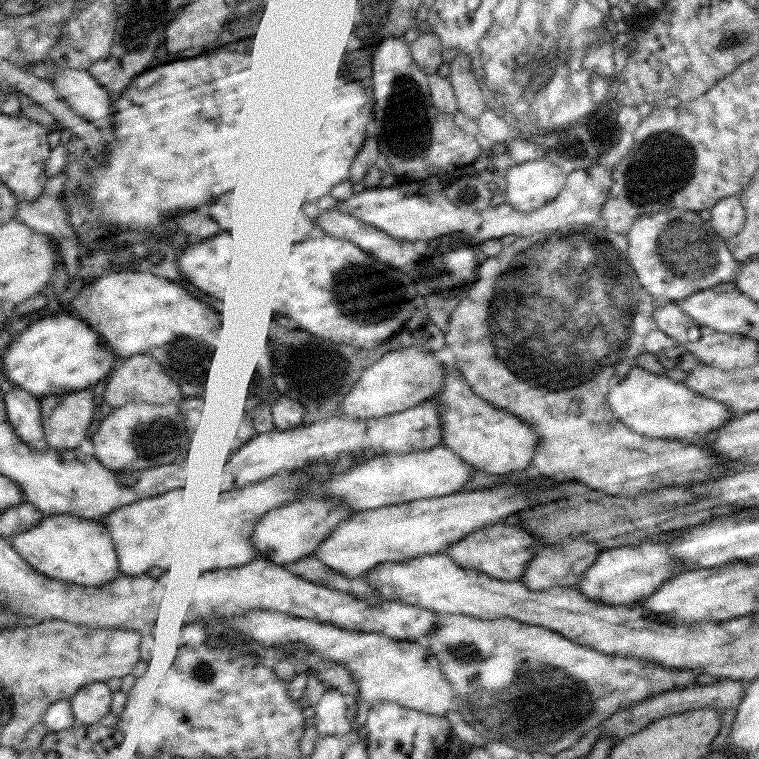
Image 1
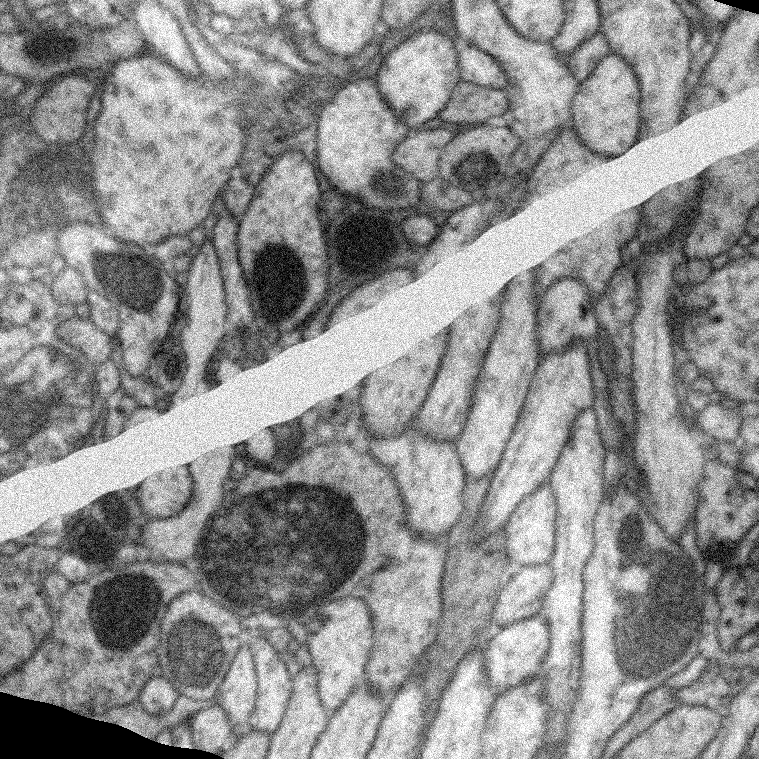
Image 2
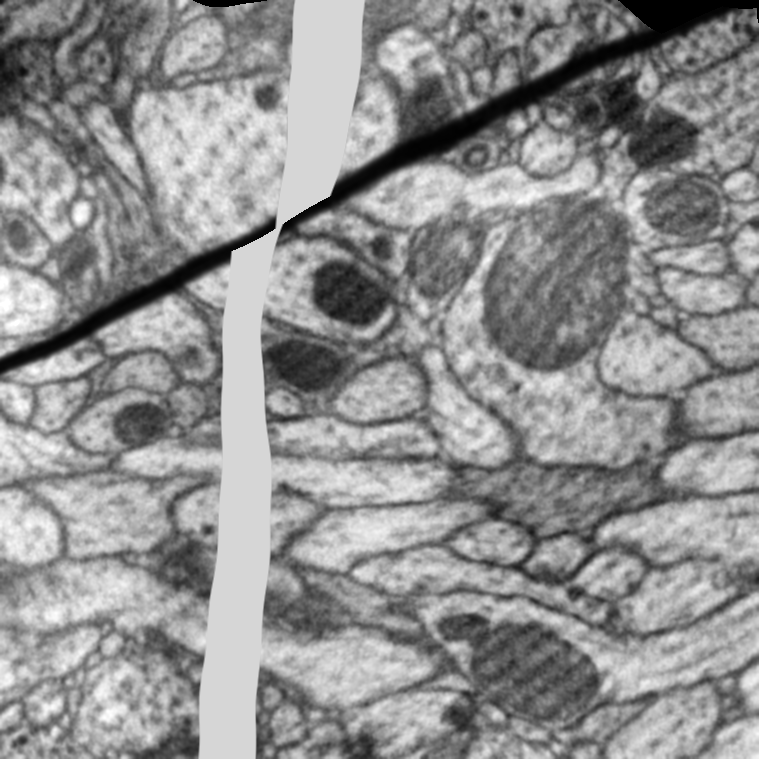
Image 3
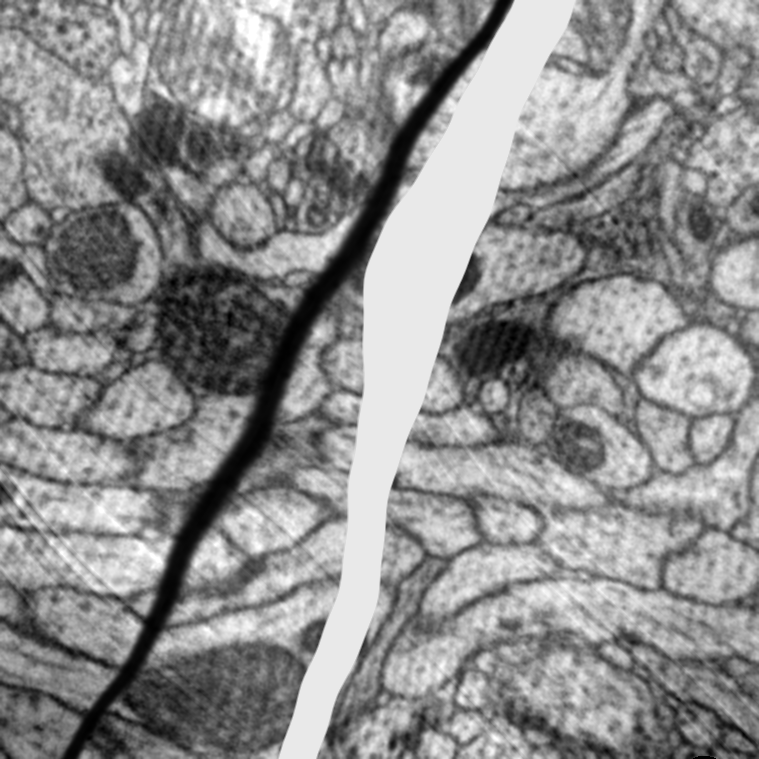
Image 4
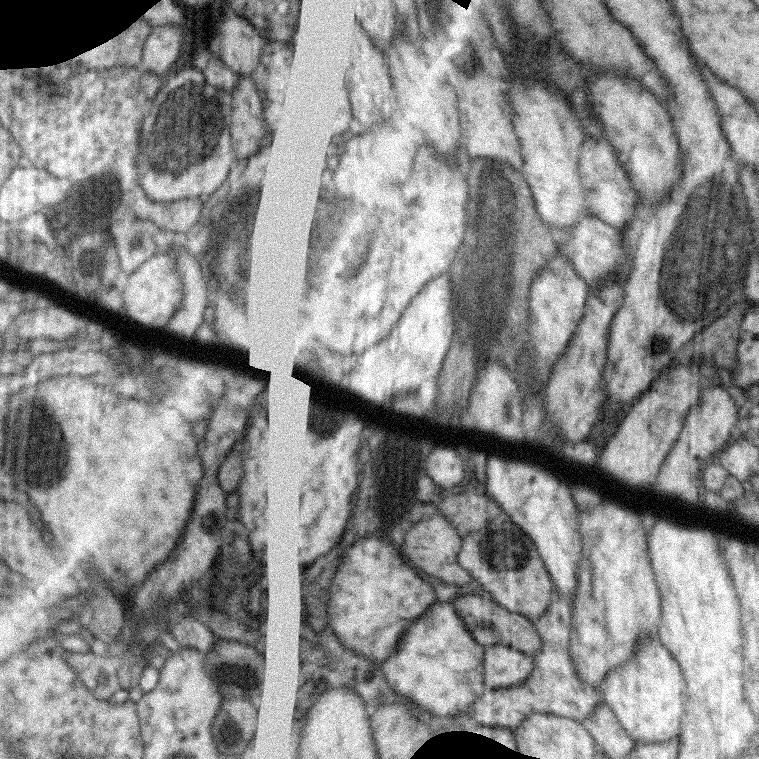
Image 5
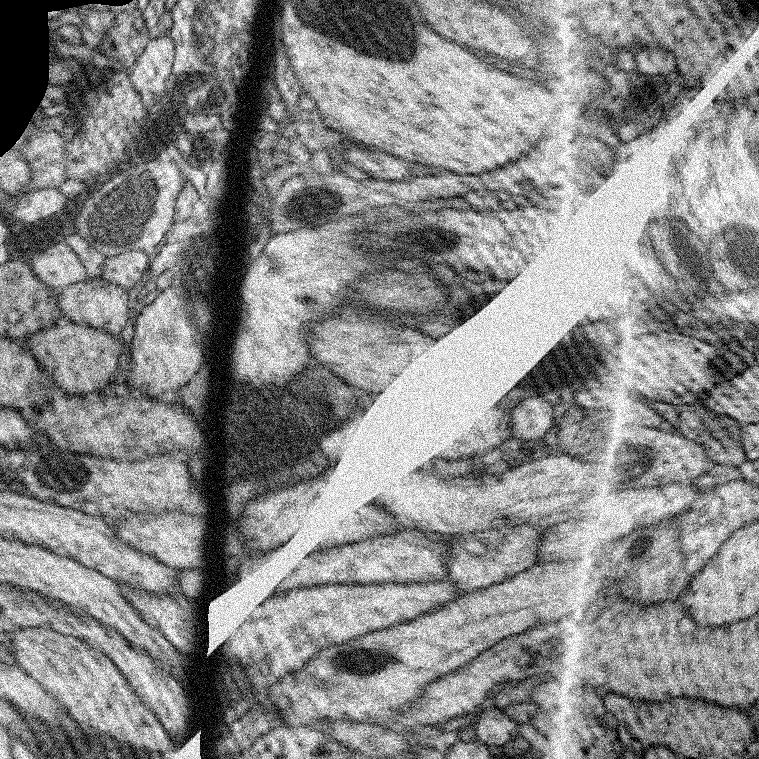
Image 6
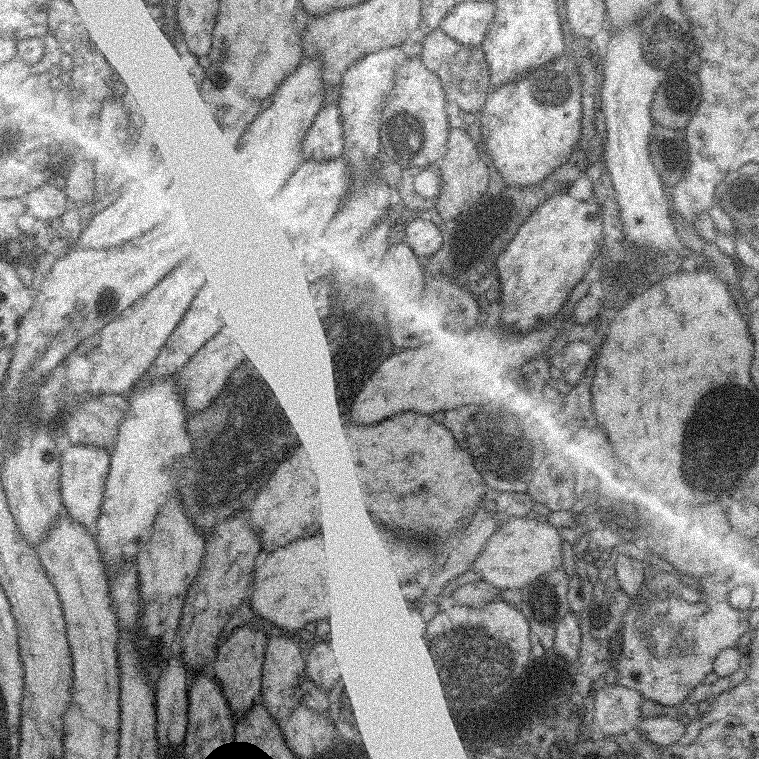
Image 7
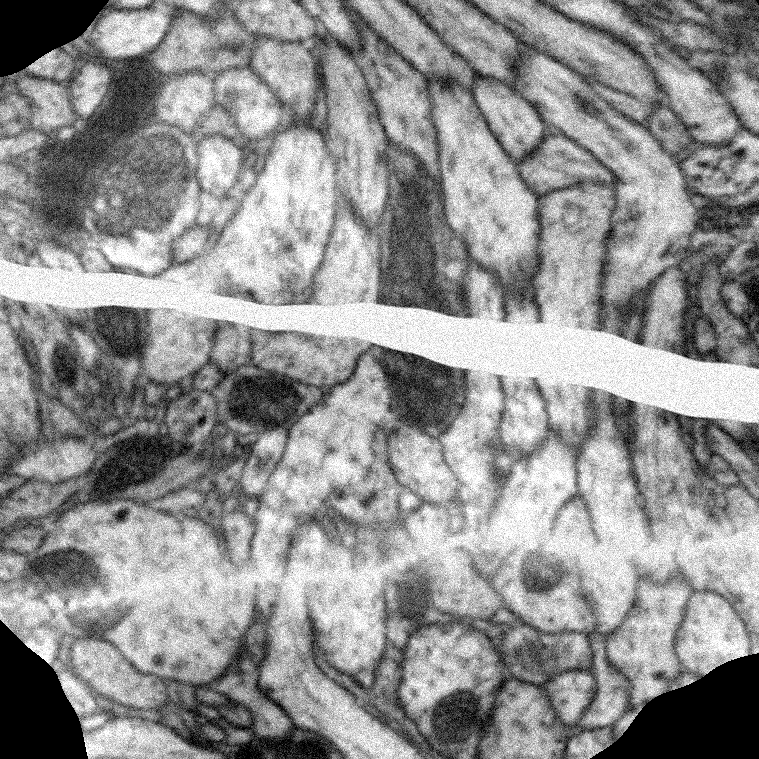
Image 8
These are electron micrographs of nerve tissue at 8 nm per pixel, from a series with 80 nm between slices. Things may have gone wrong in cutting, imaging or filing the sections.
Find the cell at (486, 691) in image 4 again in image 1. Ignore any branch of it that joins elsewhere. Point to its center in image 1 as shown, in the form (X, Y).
(331, 717)

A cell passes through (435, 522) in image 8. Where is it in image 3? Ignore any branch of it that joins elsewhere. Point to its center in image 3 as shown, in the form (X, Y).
(282, 403)

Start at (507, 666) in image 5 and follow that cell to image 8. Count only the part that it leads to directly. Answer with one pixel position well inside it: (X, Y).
(571, 689)

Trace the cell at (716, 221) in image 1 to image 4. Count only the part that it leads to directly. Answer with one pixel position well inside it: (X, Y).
(29, 225)

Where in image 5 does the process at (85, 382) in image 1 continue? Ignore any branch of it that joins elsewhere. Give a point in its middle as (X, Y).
(437, 663)

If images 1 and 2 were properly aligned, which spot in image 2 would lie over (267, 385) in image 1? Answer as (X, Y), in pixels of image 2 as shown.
(395, 214)

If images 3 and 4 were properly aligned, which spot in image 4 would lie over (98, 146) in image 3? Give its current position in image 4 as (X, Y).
(672, 126)

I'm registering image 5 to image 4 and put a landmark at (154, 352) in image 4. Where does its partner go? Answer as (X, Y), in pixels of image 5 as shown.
(329, 170)

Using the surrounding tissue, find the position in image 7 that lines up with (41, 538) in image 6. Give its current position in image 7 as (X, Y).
(83, 658)

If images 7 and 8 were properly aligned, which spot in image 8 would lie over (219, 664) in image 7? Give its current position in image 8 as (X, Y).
(297, 47)

